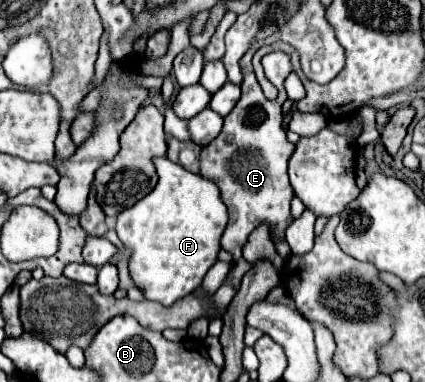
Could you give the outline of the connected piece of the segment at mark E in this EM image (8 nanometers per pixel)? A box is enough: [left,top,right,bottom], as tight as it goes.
[200,48,296,290]

